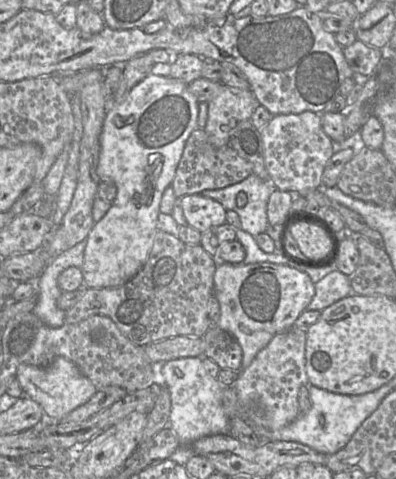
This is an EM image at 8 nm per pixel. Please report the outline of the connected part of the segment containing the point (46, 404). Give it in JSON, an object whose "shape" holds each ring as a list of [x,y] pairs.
{"shape":[[[56,357],[49,365],[37,367],[20,364],[17,368],[18,380],[24,396],[37,402],[47,422],[58,422],[68,413],[85,404],[96,392],[96,387],[81,370],[65,357]]]}

